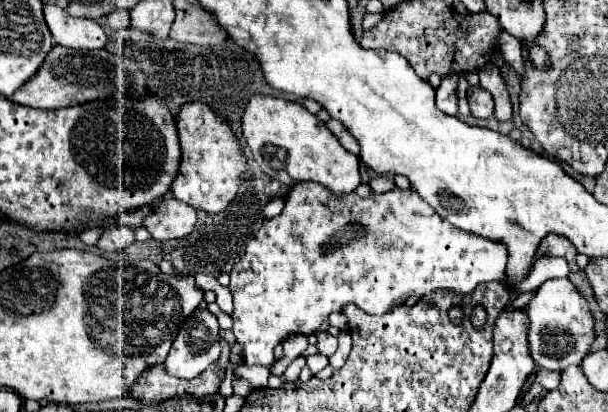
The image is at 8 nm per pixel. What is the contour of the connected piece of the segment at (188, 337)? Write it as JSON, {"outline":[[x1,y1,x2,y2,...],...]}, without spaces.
{"outline":[[200,309,194,311,194,315,190,315,190,319,186,319,186,323,182,325,178,337,172,343,172,349,164,361,166,371,174,377,182,377,182,379,194,379,198,377,210,363,218,361,220,357,220,339,218,339,218,319,214,313,210,313,208,309]]}

